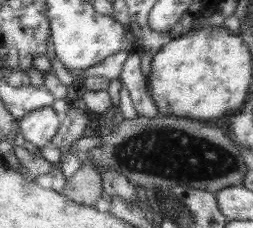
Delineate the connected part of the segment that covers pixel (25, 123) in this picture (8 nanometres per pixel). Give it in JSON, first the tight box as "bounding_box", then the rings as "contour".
{"bounding_box":[20,105,62,147],"contour":[[[51,105],[31,111],[20,120],[20,131],[29,147],[51,145],[51,141],[58,135],[62,121],[59,121],[59,113]]]}

